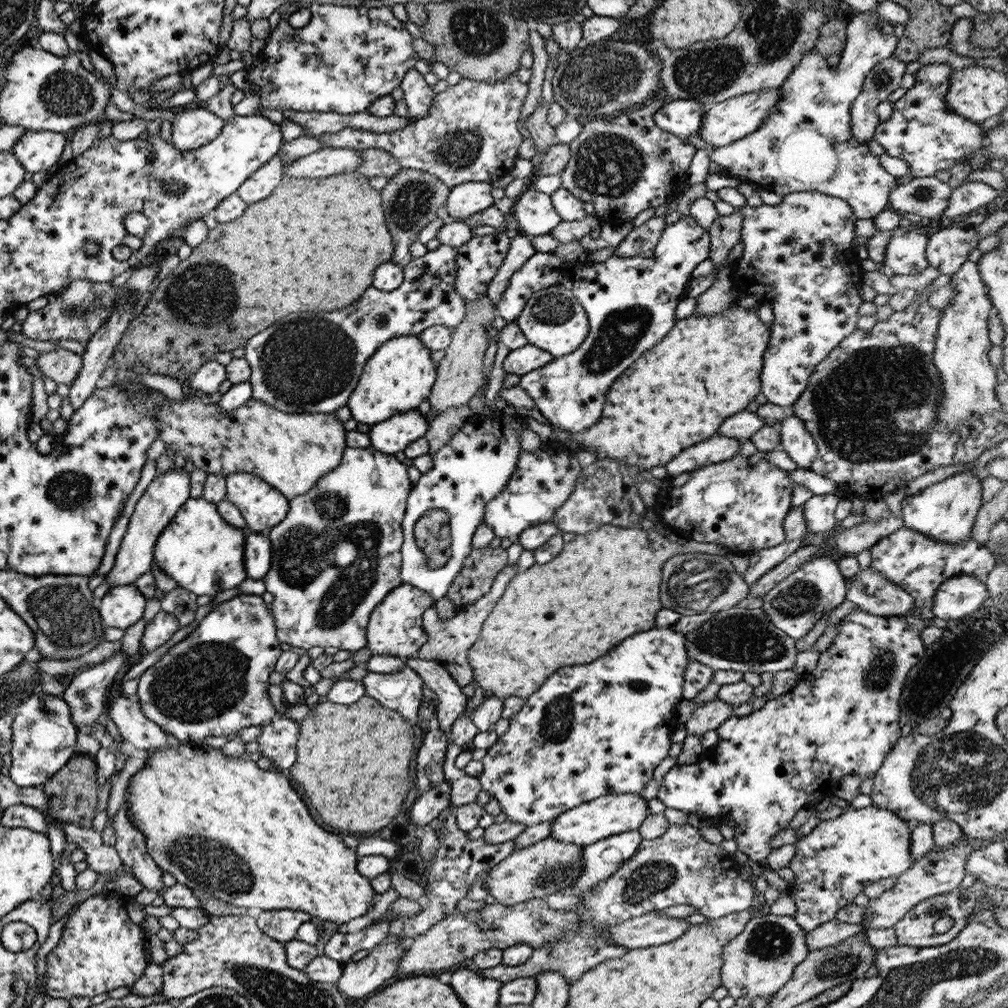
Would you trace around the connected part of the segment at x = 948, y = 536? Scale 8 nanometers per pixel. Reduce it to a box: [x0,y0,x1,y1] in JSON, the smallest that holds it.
[901,472,982,544]

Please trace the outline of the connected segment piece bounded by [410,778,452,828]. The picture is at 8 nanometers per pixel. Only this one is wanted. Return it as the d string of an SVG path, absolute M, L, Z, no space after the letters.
M448 779L434 785L426 793L422 793L410 810L410 821L424 828L426 824L434 821L434 818L448 808L450 802L450 786L452 783Z

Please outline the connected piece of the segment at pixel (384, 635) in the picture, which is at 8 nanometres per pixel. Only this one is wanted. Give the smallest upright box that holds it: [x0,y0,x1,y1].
[367,584,436,659]

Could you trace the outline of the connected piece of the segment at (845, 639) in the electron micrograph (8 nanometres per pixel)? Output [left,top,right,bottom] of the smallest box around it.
[656,608,927,864]

